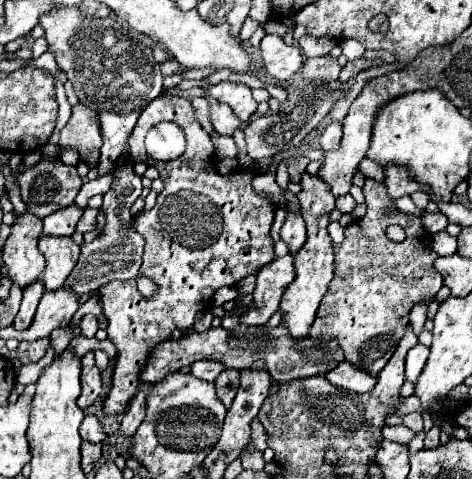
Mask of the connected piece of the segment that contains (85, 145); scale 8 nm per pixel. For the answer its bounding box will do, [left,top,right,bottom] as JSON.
[60,103,102,167]

